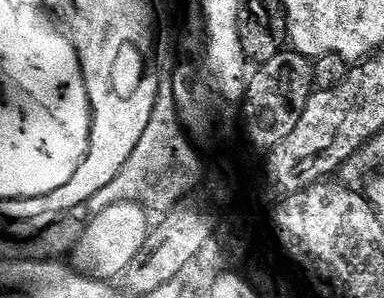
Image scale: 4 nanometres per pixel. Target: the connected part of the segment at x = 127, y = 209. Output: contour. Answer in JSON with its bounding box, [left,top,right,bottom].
[70,203,146,281]

